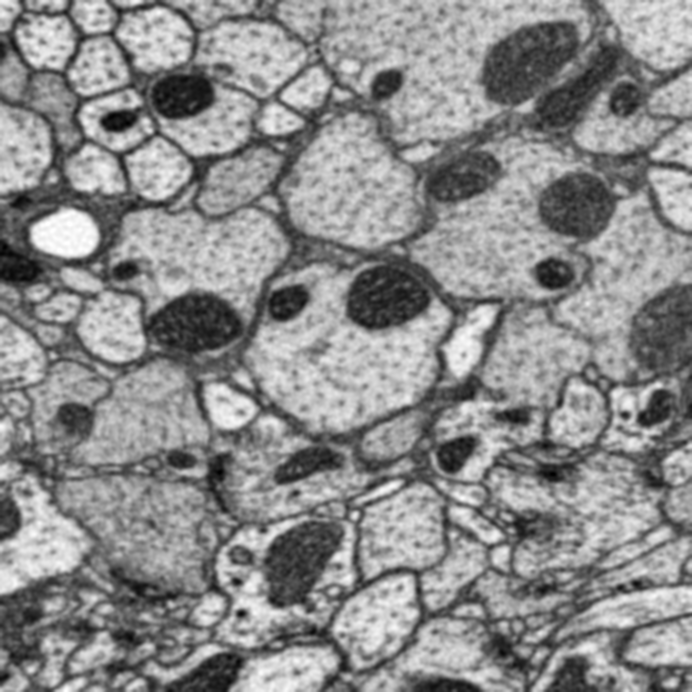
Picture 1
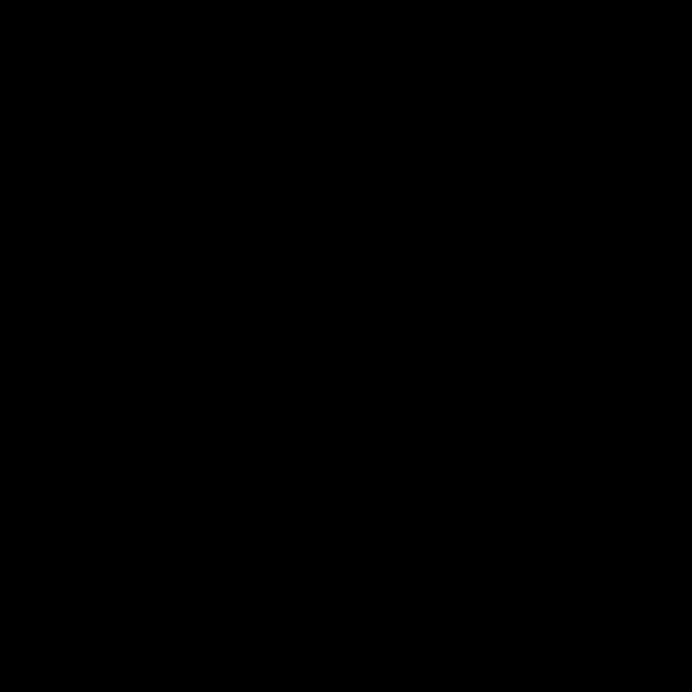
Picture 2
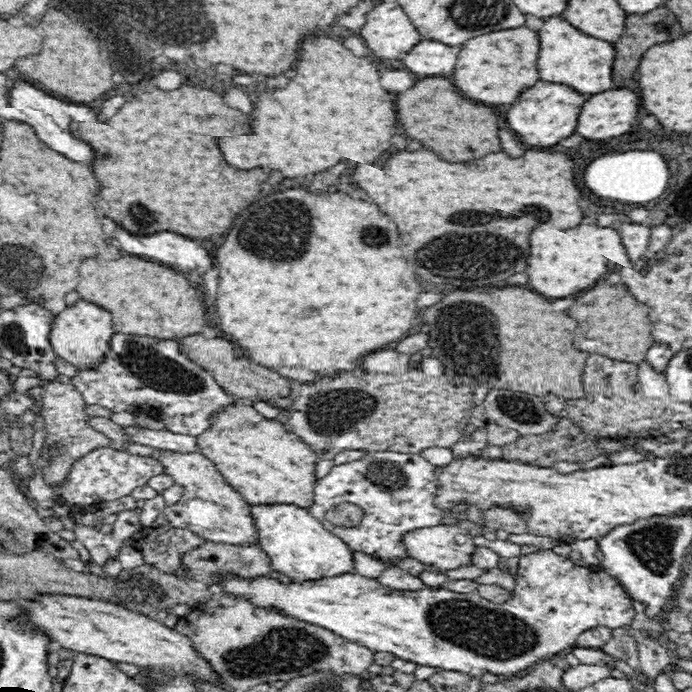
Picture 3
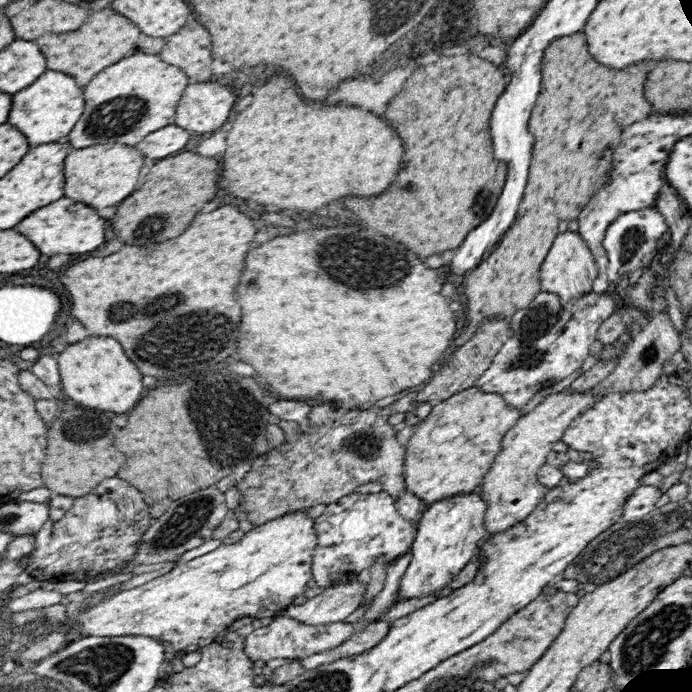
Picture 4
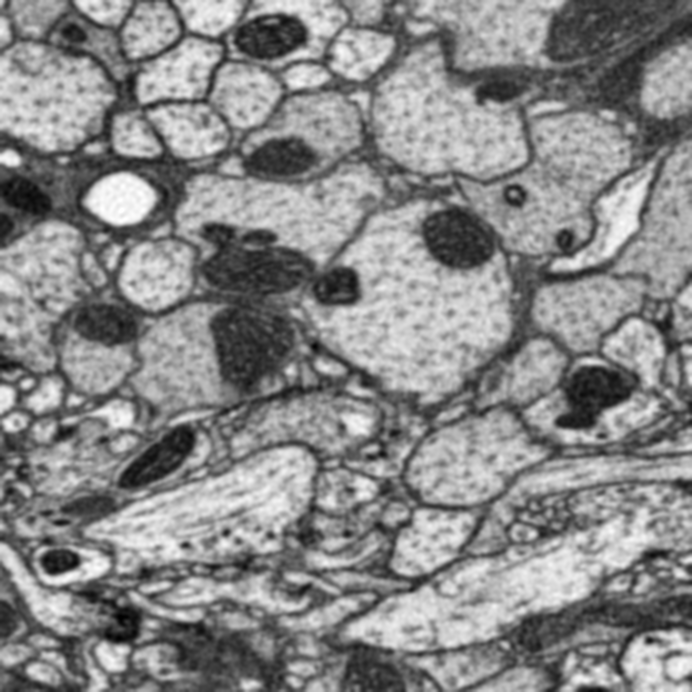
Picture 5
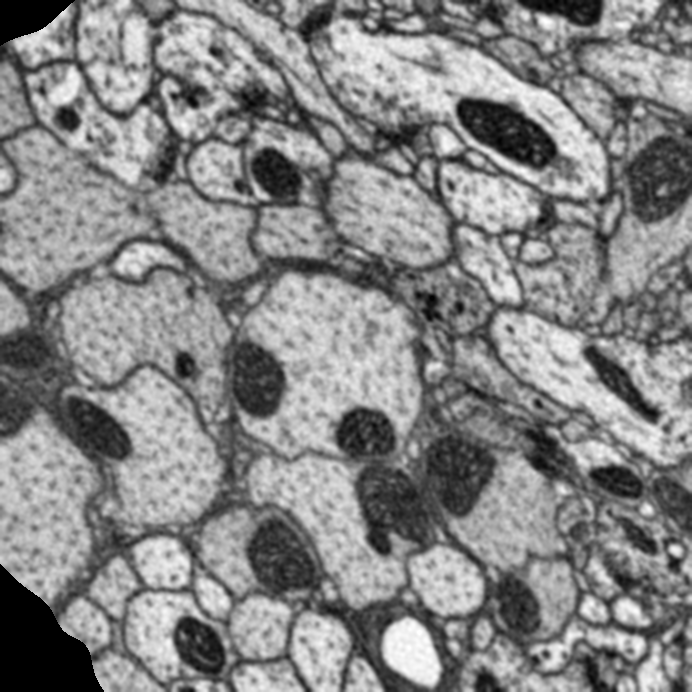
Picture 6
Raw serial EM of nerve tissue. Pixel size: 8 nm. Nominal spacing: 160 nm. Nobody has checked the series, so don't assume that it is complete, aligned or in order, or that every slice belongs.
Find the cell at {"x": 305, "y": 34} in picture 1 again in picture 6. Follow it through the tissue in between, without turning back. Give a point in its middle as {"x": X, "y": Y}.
{"x": 114, "y": 581}

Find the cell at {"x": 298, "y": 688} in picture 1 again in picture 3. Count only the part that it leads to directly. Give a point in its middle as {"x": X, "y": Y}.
{"x": 555, "y": 601}

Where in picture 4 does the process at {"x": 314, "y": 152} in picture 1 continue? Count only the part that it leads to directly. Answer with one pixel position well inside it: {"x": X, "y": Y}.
{"x": 284, "y": 153}

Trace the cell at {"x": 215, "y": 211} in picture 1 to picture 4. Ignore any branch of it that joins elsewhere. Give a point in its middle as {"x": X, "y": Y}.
{"x": 189, "y": 179}

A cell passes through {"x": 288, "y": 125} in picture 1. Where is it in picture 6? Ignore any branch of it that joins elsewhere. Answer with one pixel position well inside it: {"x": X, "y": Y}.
{"x": 213, "y": 597}

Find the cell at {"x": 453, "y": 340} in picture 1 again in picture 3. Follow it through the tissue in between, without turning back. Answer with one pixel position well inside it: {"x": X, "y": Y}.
{"x": 166, "y": 248}

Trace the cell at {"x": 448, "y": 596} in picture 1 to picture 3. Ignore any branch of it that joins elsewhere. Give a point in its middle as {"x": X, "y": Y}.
{"x": 209, "y": 508}

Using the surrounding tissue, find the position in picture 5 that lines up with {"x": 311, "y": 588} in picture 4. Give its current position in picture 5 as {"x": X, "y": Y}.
{"x": 278, "y": 541}

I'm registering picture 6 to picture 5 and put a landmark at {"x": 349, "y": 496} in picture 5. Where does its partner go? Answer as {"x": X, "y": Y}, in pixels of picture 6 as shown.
{"x": 527, "y": 297}

